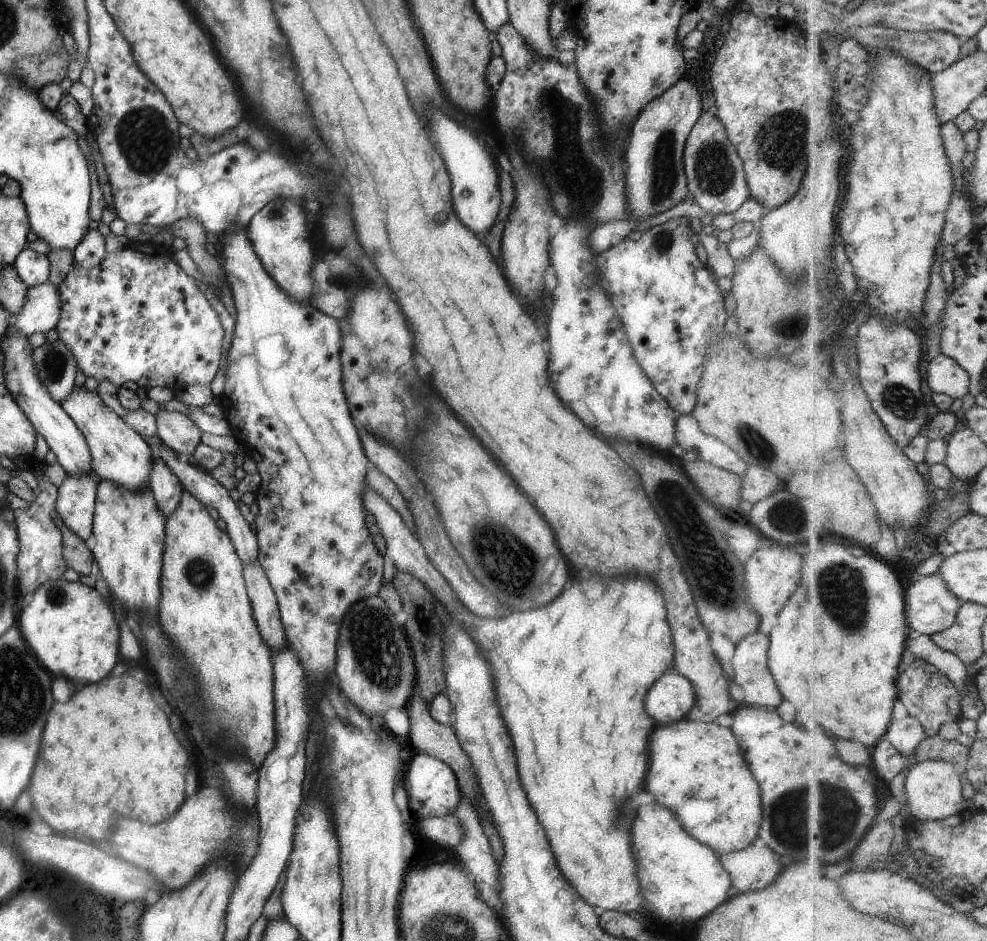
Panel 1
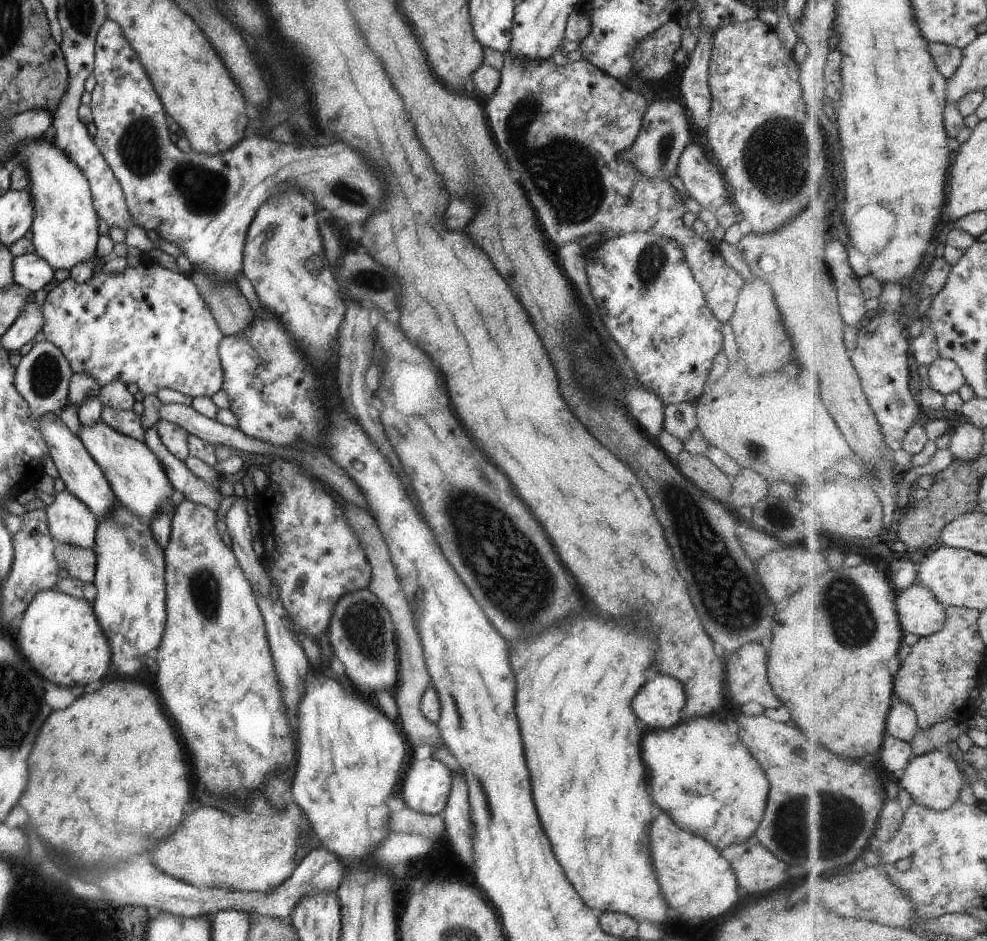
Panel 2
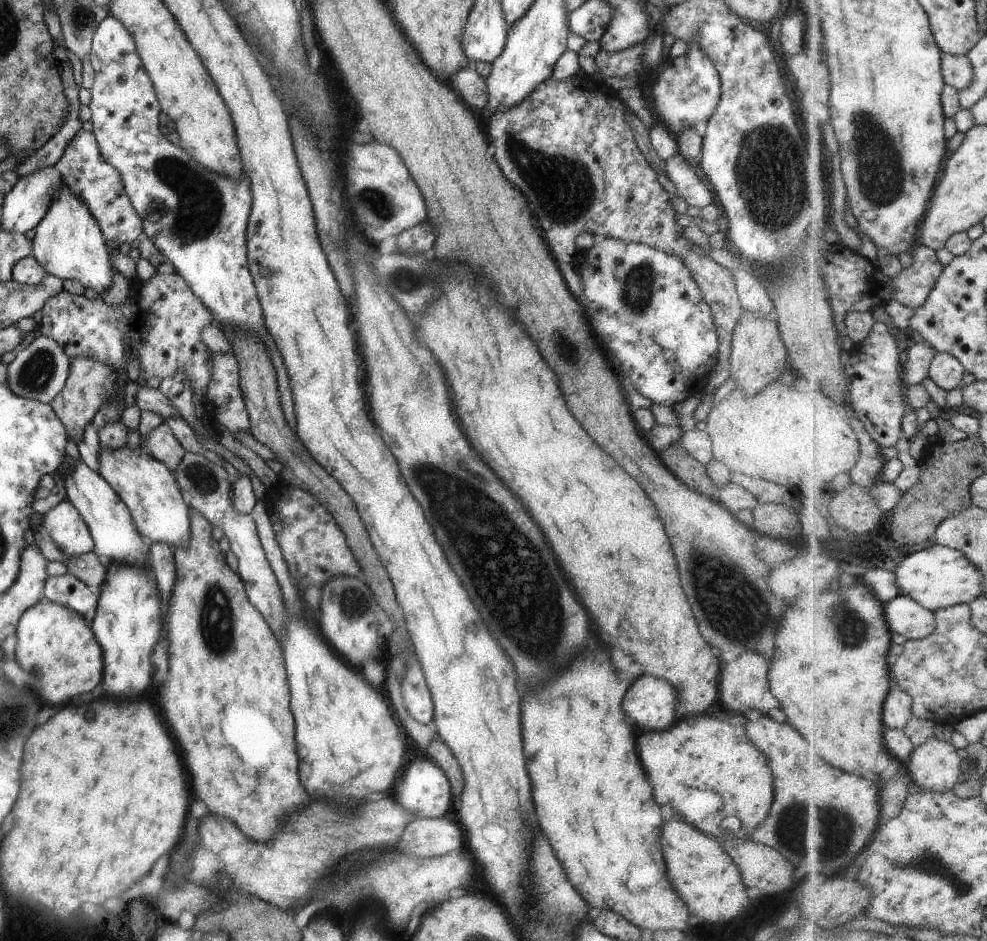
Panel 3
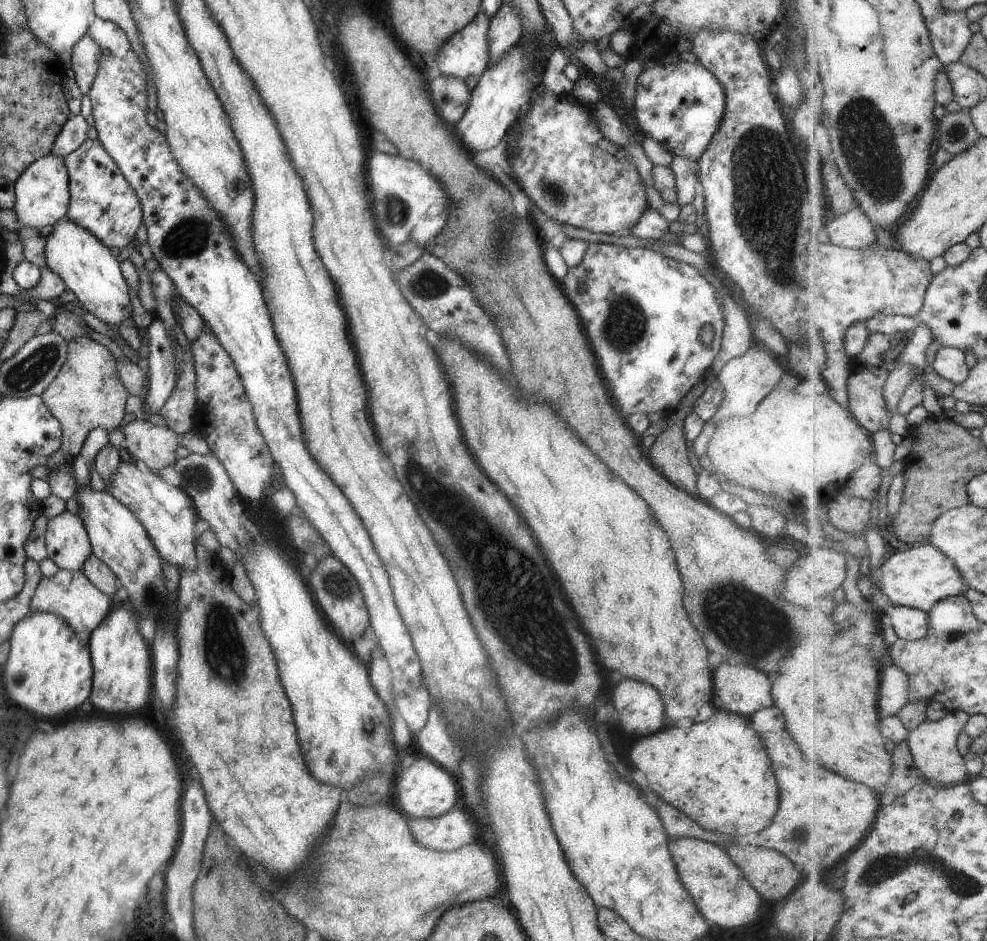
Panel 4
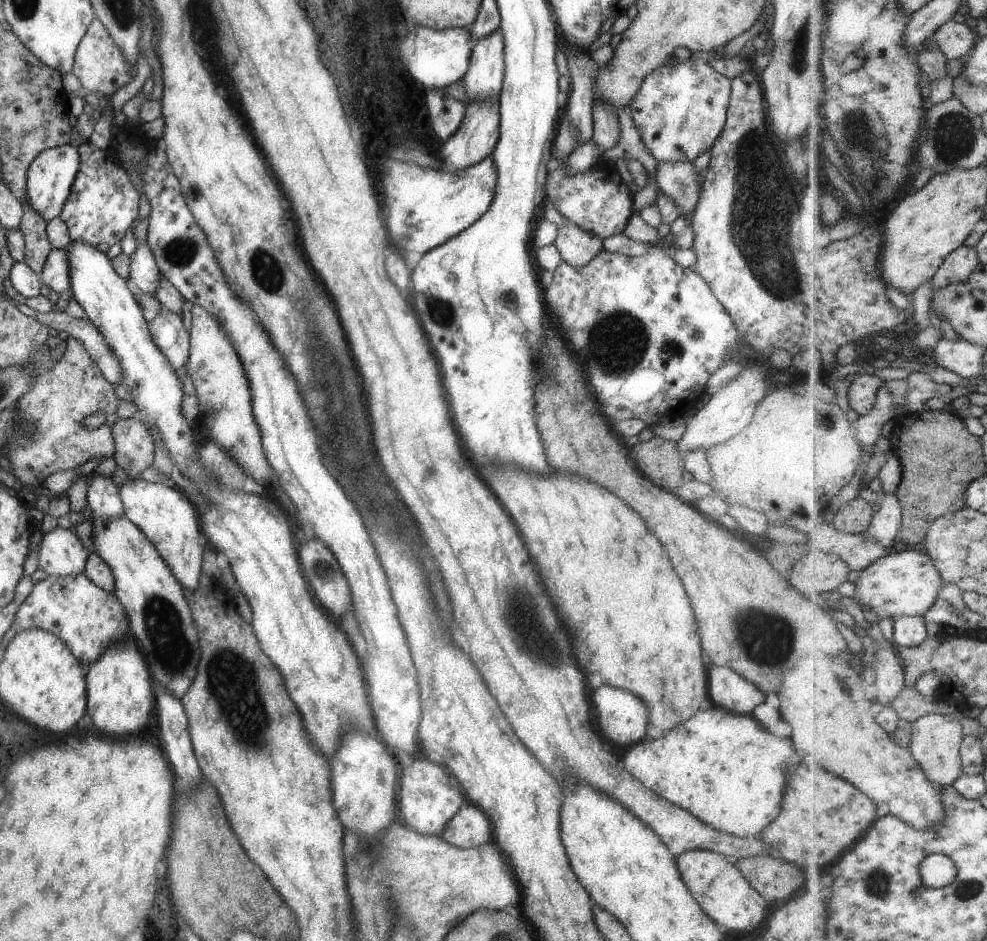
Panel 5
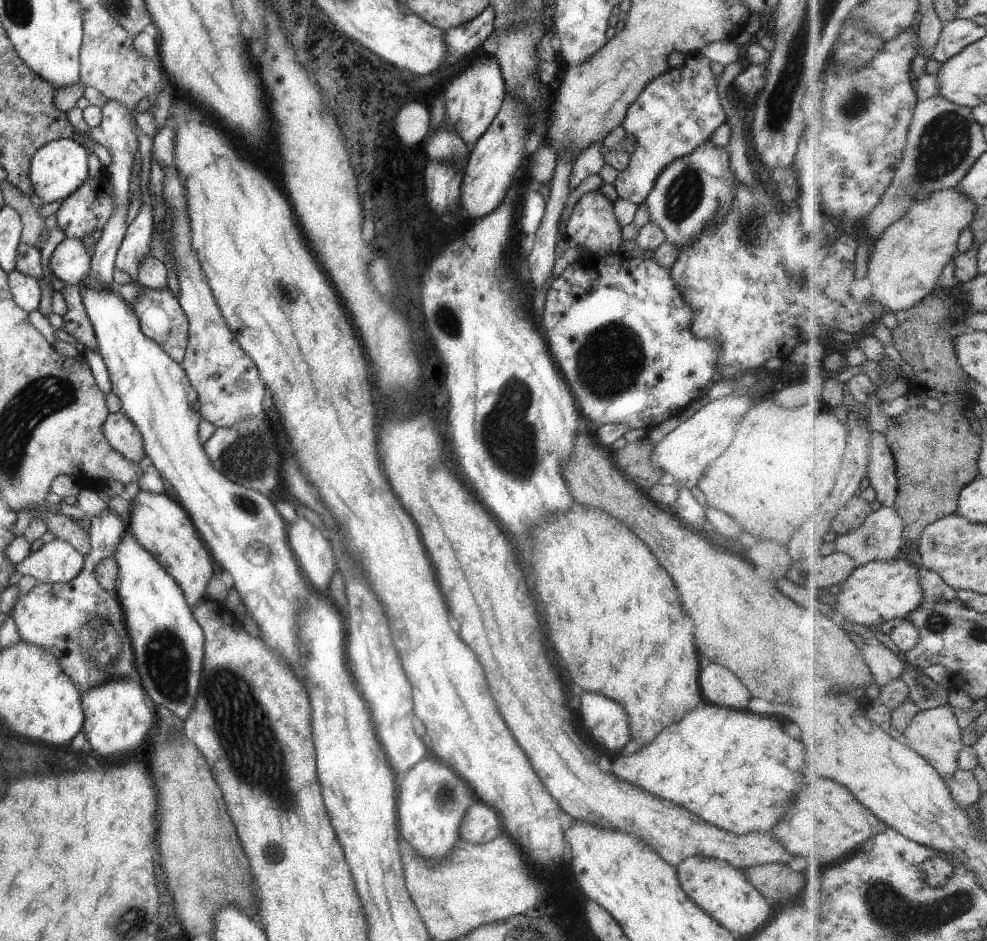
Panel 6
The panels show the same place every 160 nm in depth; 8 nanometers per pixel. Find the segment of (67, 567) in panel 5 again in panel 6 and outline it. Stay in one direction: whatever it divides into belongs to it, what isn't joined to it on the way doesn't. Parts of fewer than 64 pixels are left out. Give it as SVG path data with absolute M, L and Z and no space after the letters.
M54 537L18 562L15 571L32 576L39 583L64 583L77 576L83 561L83 554L67 541Z

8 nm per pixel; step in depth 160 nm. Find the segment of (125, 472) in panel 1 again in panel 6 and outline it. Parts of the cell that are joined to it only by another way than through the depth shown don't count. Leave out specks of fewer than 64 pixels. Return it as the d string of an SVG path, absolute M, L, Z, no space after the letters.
M137 490L129 503L127 515L128 530L137 542L147 549L149 554L173 577L183 593L185 602L191 606L205 594L205 585L211 578L210 553L195 530L188 514L168 492L161 494Z

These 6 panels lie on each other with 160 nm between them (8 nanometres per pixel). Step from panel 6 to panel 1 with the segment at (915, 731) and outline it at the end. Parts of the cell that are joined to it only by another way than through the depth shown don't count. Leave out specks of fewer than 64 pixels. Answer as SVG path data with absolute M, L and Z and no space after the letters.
M925 760L909 768L904 775L906 778L906 797L910 814L918 820L946 820L951 816L962 814L966 809L963 798L963 784L959 778L958 765L947 760Z

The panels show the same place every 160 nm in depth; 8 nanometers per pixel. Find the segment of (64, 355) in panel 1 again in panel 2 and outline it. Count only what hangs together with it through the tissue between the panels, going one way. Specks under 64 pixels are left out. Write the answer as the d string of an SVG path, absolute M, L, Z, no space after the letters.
M45 340L33 344L29 351L21 356L14 368L13 384L28 405L30 416L37 419L45 413L58 413L64 407L71 376L73 372L61 349Z

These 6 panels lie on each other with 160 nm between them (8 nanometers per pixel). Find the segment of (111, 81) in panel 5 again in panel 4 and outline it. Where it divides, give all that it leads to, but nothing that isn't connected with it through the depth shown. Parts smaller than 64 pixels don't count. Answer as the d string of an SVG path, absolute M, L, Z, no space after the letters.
M83 35L71 47L69 67L73 71L81 94L86 94L98 71L100 50L96 42Z

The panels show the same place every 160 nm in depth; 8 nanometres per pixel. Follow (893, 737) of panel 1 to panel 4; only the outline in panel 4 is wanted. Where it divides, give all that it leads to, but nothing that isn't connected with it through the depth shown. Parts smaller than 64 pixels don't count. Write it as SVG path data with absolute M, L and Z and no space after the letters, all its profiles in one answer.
M885 659L881 665L879 710L884 718L895 716L909 702L910 682L907 674Z

